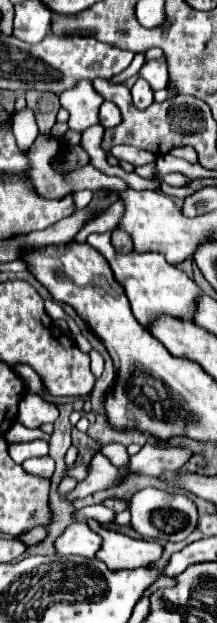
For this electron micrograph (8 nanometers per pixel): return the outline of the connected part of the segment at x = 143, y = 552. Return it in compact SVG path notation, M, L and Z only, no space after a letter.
M89 522L89 526L101 536L101 548L97 550L95 558L107 564L109 570L123 570L123 568L141 568L149 562L157 560L163 548L151 540L135 540L117 530L107 530L99 522Z

